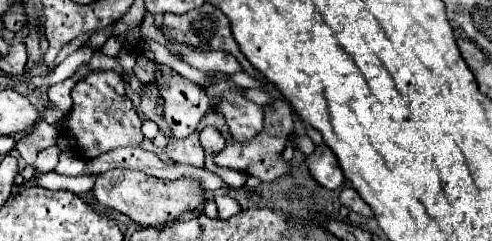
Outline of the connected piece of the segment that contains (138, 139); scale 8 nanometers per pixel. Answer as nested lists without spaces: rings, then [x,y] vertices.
[[[92,71],[72,89],[74,107],[62,121],[62,133],[76,141],[76,155],[84,161],[110,153],[118,147],[140,147],[144,141],[142,121],[134,103],[128,101],[122,75],[118,71]]]

